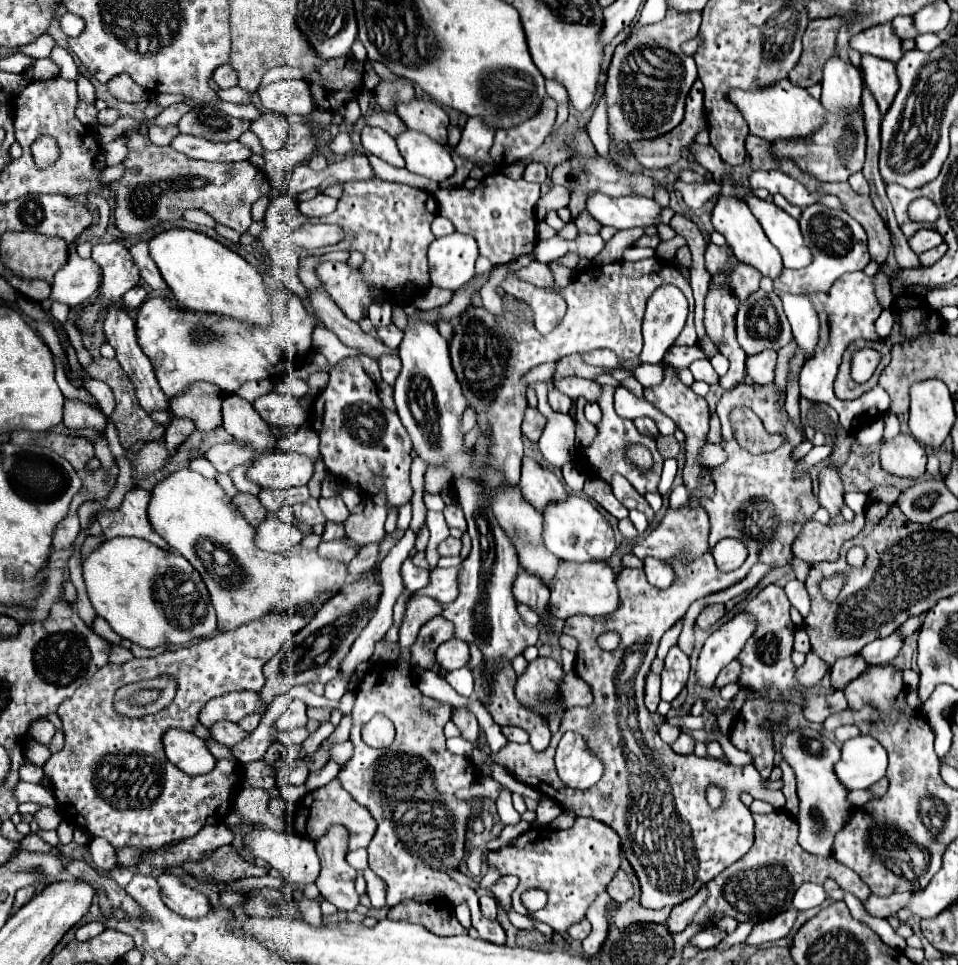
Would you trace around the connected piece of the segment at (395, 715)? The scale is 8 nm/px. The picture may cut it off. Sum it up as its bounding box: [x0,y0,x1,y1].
[340,661,506,945]

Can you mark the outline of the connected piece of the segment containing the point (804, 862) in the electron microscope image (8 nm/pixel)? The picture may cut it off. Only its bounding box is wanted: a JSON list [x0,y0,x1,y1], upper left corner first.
[666,811,870,935]

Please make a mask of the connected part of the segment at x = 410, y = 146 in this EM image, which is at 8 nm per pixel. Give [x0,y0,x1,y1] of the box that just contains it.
[396,129,454,183]

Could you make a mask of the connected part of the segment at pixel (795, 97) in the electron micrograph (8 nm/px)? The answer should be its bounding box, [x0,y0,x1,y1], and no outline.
[728,79,826,143]

